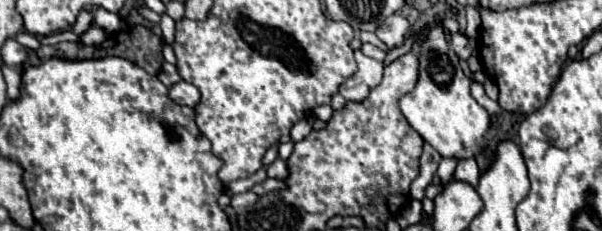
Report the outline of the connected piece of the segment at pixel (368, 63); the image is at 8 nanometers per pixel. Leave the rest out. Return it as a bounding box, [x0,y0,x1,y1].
[340,51,384,101]

